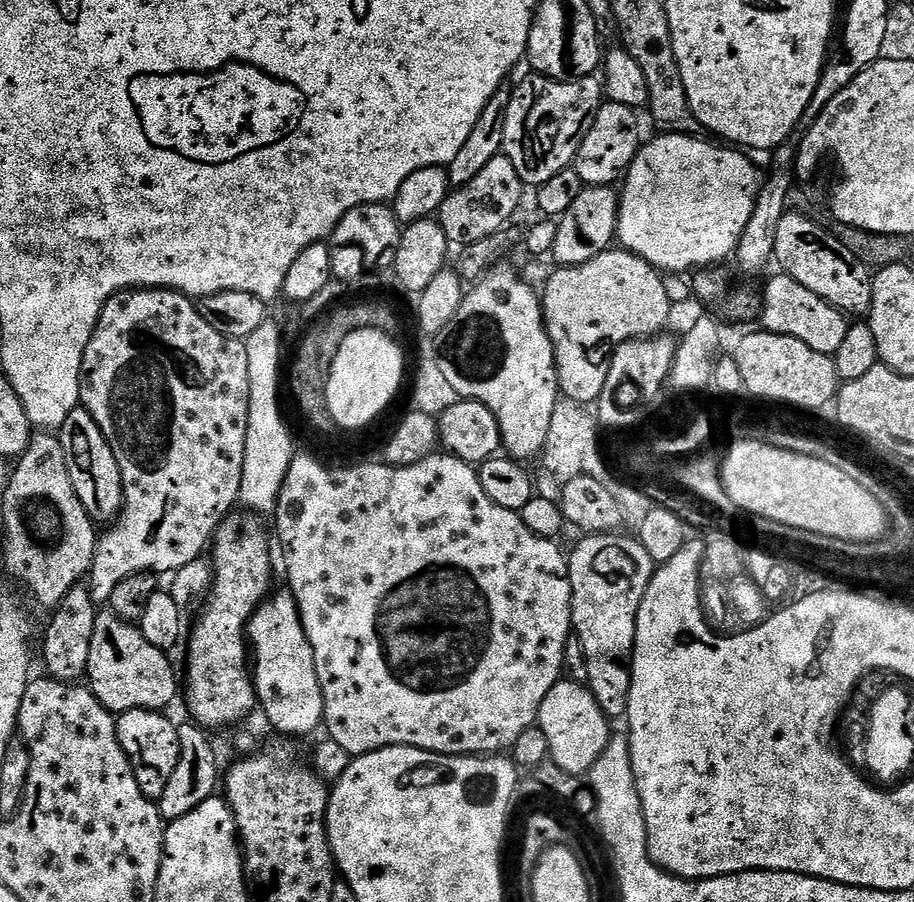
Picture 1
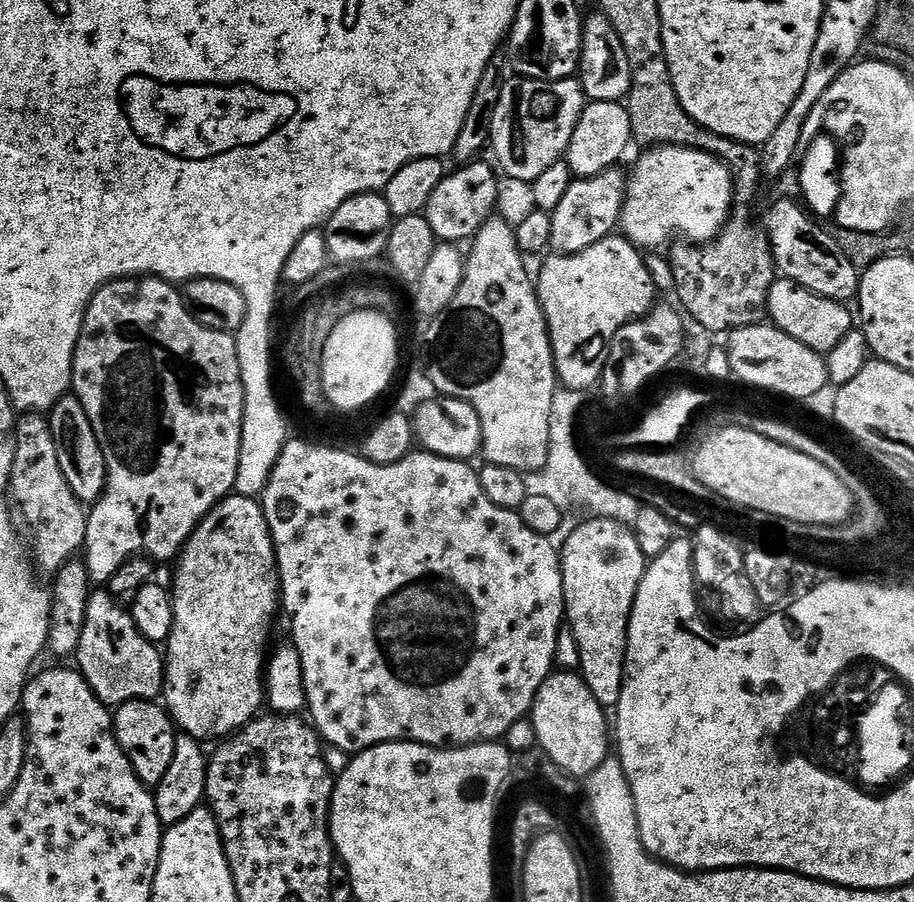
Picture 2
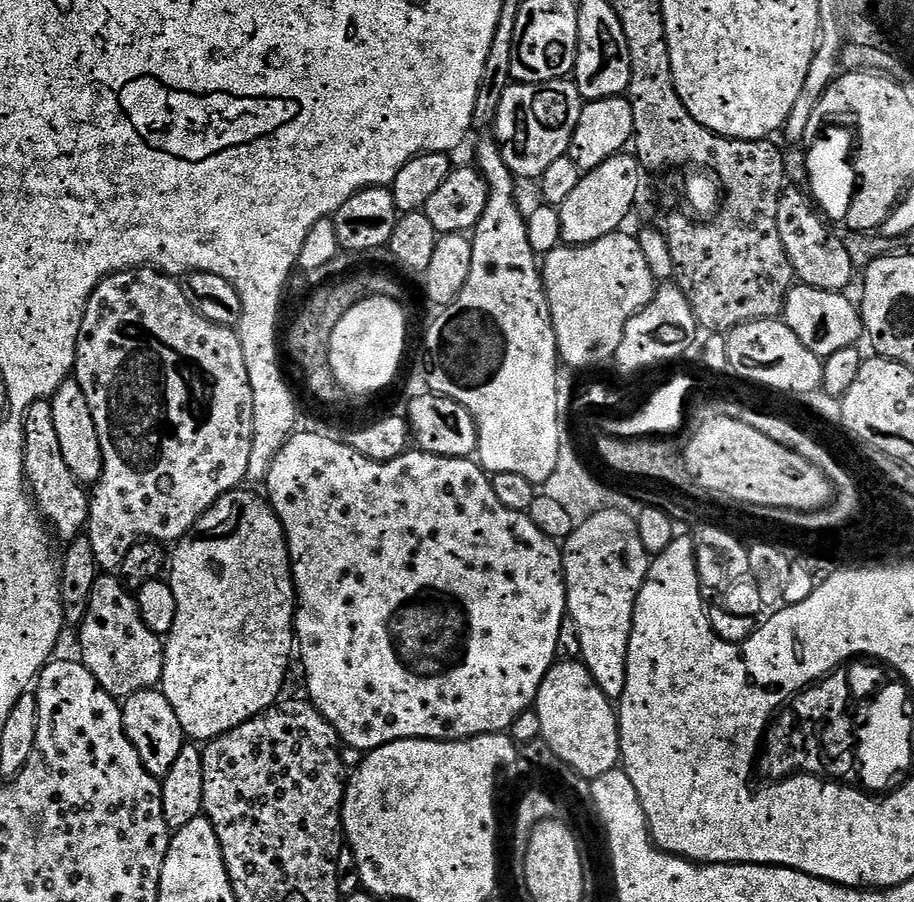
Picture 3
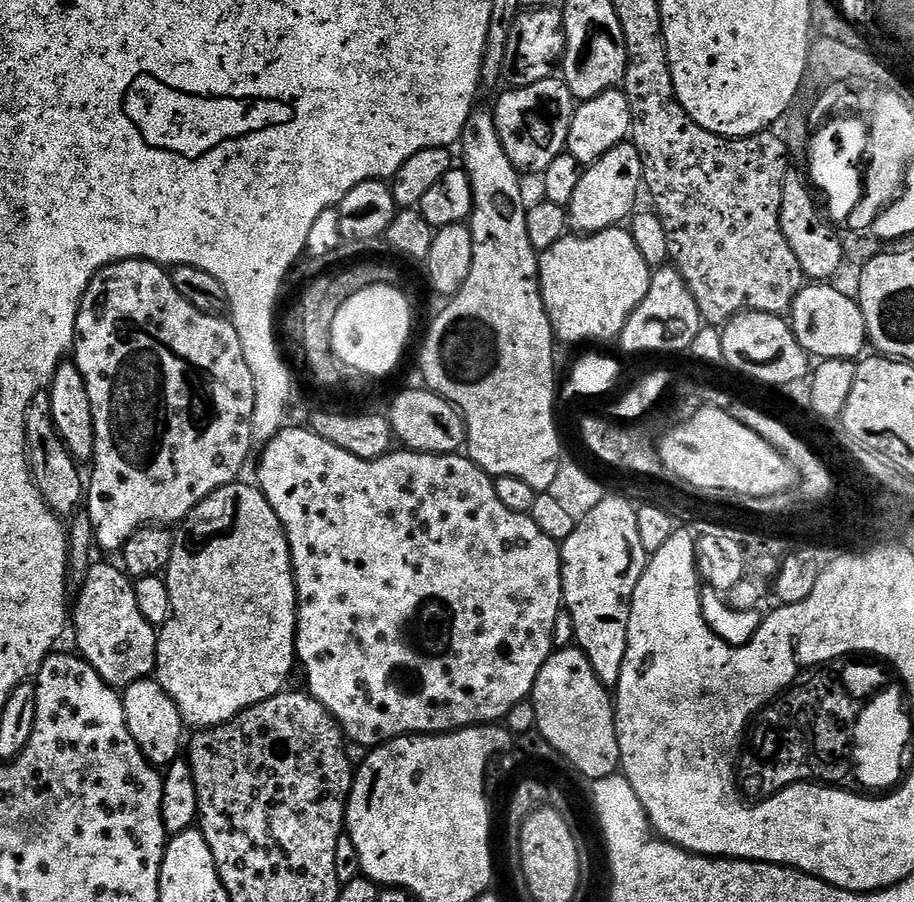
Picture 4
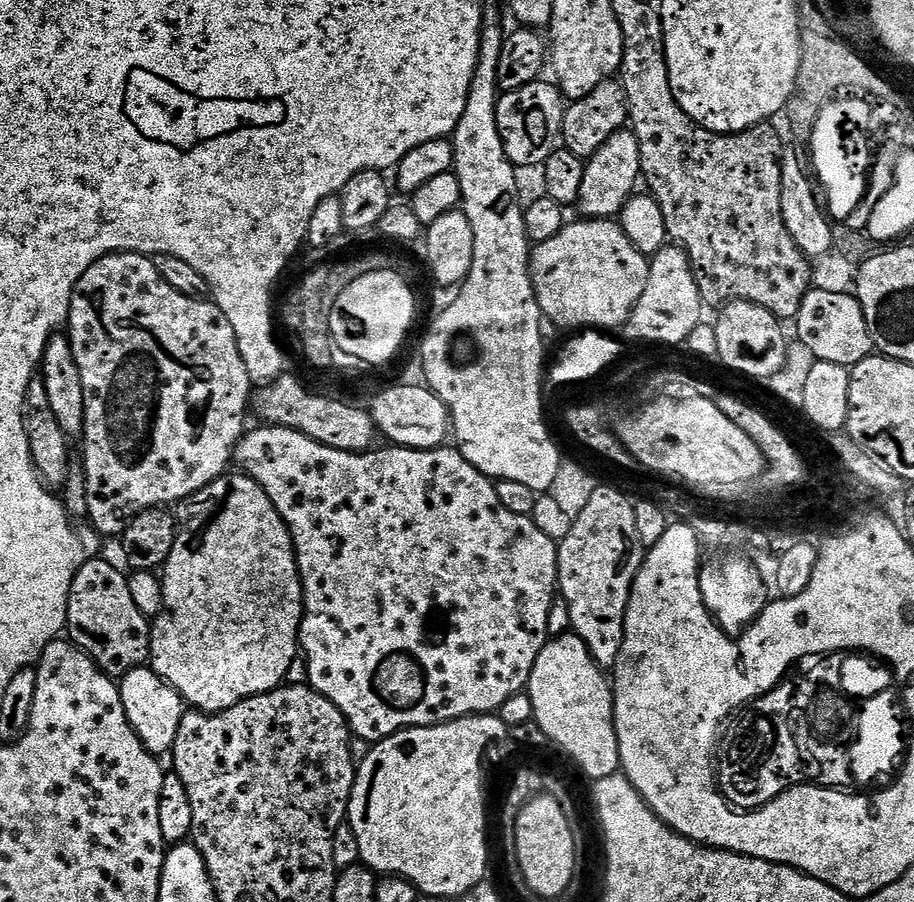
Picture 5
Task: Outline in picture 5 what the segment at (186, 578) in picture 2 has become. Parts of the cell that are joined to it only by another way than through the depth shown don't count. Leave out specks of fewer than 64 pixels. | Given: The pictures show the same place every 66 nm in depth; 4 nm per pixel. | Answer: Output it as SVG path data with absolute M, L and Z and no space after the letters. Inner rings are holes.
M225 474L214 482L210 482L196 493L194 500L200 505L196 513L188 520L188 525L181 527L176 533L174 550L170 550L170 558L164 563L162 569L162 583L164 586L164 611L151 621L152 626L152 667L166 683L174 686L184 700L185 705L191 706L197 712L221 712L230 710L238 702L246 698L254 698L258 694L266 694L281 687L289 679L288 671L292 663L298 660L300 648L300 623L304 617L304 587L300 581L300 568L296 565L296 548L292 544L292 536L278 510L270 502L270 498L258 486L256 481L247 474L232 476Z

